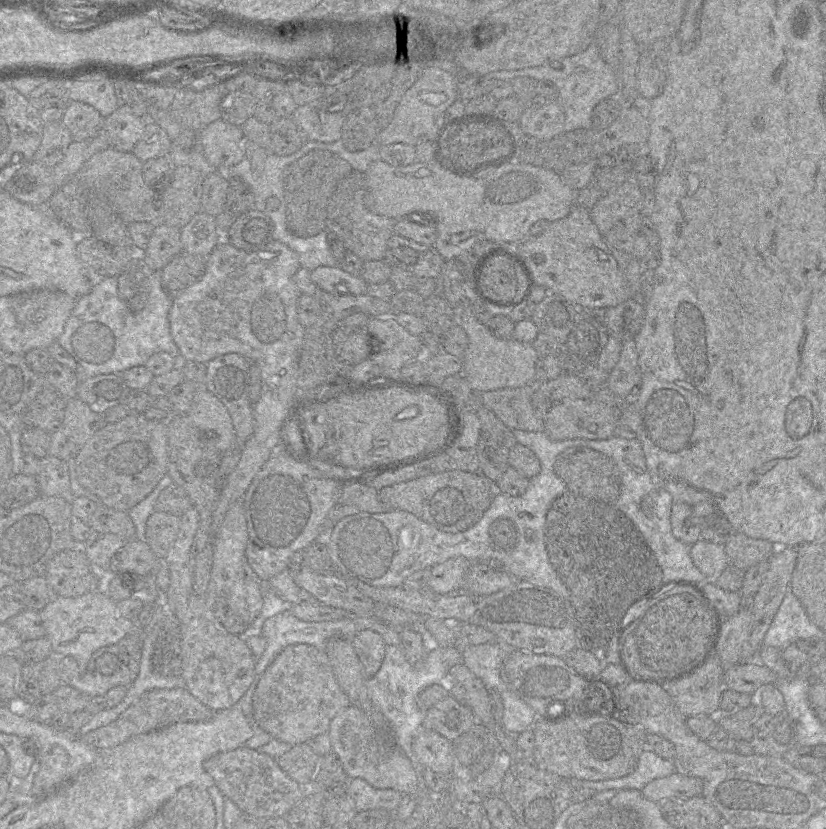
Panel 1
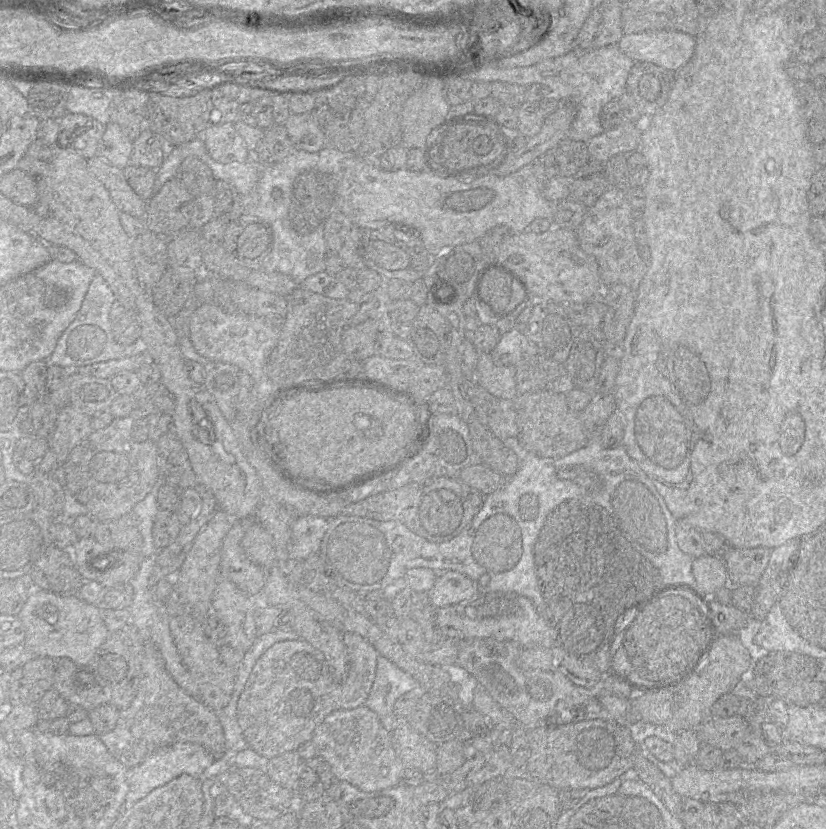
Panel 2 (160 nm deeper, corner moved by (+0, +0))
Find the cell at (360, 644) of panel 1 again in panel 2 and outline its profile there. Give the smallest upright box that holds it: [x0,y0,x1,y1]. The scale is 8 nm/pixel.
[238,632,379,760]

